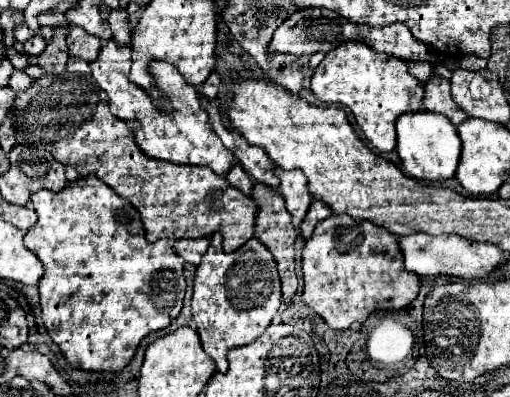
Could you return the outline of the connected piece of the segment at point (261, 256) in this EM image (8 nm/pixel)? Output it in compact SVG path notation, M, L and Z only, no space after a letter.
M218 232L212 234L210 246L194 276L192 318L202 346L206 354L216 362L218 372L228 370L226 352L230 348L246 346L262 336L262 332L278 312L280 302L282 286L276 260L270 250L258 238L252 238L236 252L224 252L222 236Z

